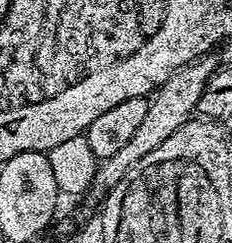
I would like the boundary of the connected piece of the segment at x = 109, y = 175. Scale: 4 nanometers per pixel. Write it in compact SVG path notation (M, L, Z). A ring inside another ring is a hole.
M210 55L196 57L193 61L170 72L168 79L164 79L164 83L159 85L149 98L148 112L144 114L144 119L140 122L136 133L132 135L132 139L120 151L116 151L116 155L105 158L99 164L94 181L88 188L91 194L94 192L98 199L105 198L106 194L116 187L116 183L124 179L126 172L136 163L140 163L144 155L148 155L148 151L156 151L156 147L160 147L160 143L164 143L164 139L168 139L172 131L179 129L185 121L191 120L192 114L198 108L200 95L204 95L207 79L214 74L216 62L212 58L213 56Z

